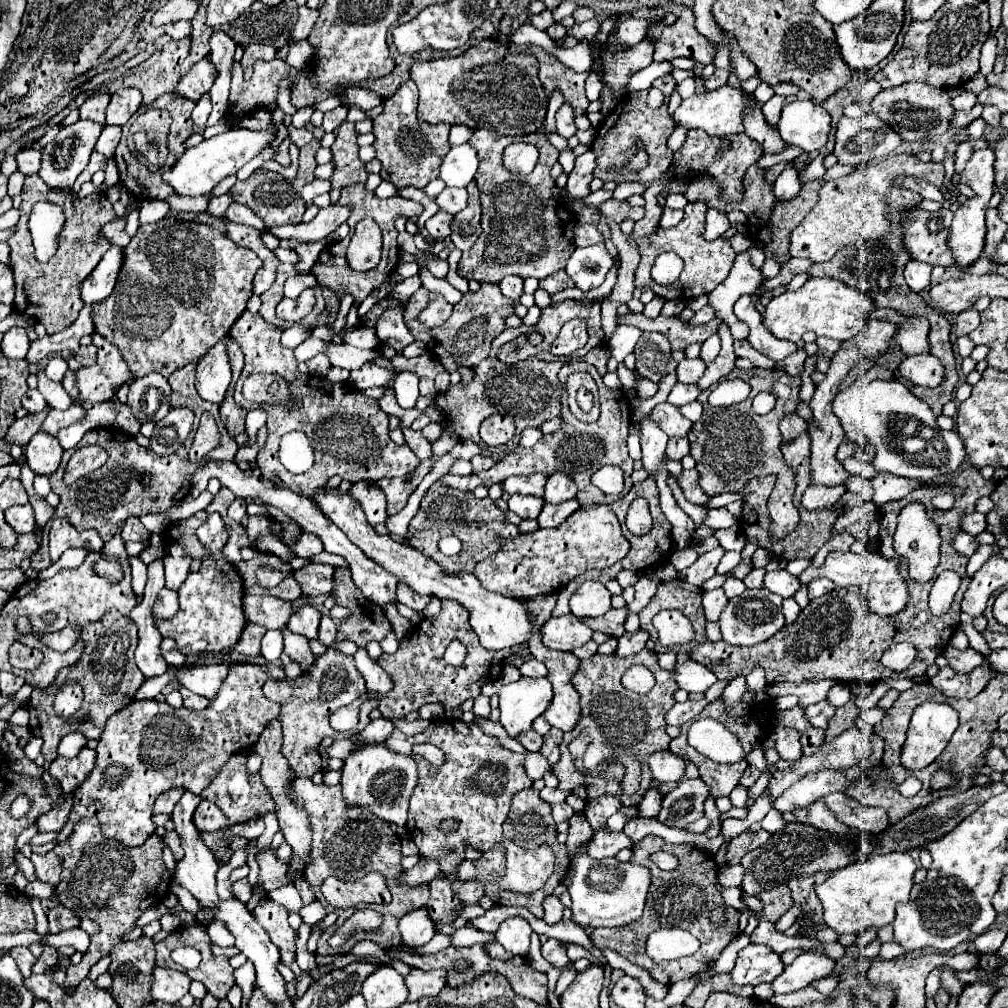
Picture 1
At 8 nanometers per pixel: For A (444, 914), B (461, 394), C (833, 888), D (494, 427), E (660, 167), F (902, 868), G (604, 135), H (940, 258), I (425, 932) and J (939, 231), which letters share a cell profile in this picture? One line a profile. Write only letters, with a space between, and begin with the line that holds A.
A
B
C F
D
E G
H J
I

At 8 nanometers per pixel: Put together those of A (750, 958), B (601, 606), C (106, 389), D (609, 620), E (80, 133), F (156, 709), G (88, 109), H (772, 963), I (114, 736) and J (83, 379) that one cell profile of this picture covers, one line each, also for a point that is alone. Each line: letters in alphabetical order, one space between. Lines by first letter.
A H
B
C J
D
E
F I
G

